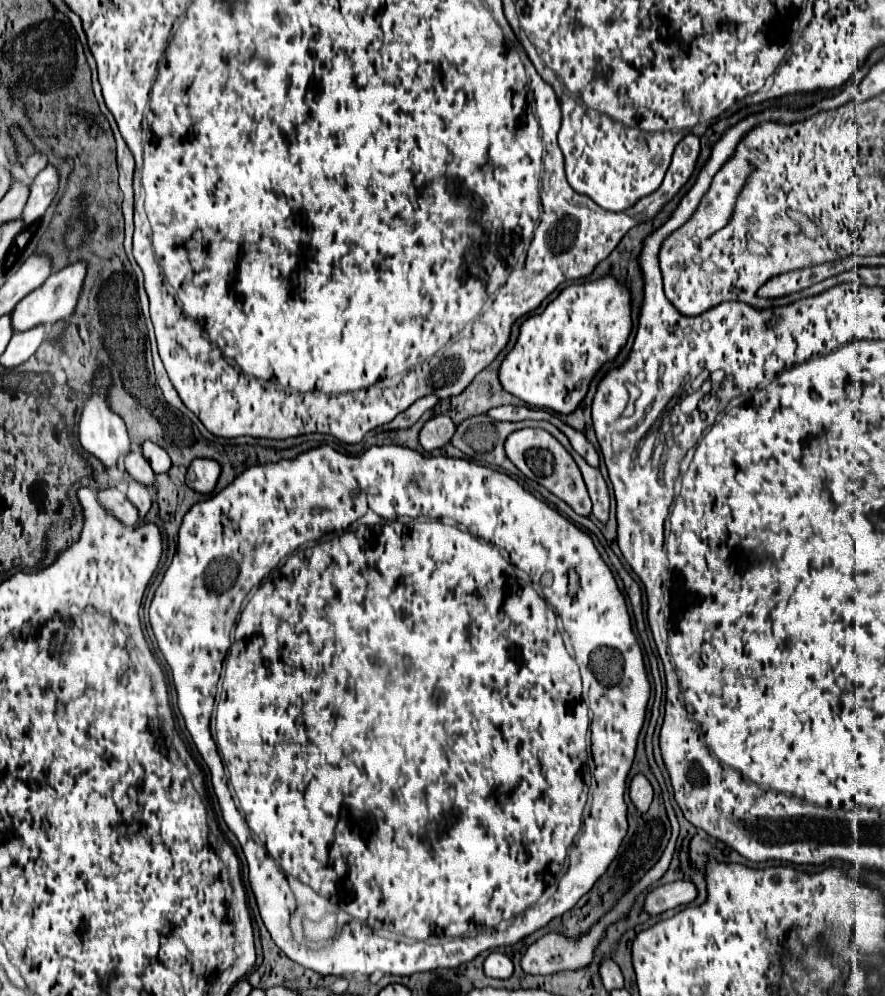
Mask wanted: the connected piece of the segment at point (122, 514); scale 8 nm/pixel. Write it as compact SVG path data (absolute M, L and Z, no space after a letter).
M117 488L99 490L97 496L99 496L101 504L109 512L113 512L123 524L127 524L127 526L137 526L139 524L139 512L137 512L137 508L133 508L131 500L123 492L119 492Z

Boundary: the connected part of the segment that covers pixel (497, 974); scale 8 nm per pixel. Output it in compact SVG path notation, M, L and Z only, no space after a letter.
M491 952L491 954L487 956L485 964L483 964L483 970L485 970L485 974L491 976L491 978L501 978L501 980L505 980L505 978L509 978L509 976L513 974L513 962L511 962L511 958L509 958L507 954L503 954L503 952Z

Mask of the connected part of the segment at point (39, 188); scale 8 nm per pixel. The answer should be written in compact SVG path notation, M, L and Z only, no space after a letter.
M49 164L45 170L37 174L37 178L31 184L31 194L21 216L25 224L37 222L45 214L45 210L57 196L57 190L59 190L59 170L53 164Z

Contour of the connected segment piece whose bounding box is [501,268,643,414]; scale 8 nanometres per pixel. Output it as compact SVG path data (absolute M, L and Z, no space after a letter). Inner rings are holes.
M639 268L639 274L641 274L641 288L639 288L639 290L633 290L633 292L631 292L631 306L629 306L629 292L627 292L627 288L625 288L625 286L623 286L623 284L619 284L619 282L617 282L617 280L615 280L615 278L601 278L601 280L597 280L597 282L585 282L585 284L571 284L571 286L567 286L567 288L565 288L565 290L561 290L561 294L559 294L559 296L557 296L557 298L555 298L555 300L553 300L553 302L549 302L549 306L547 306L547 308L545 308L545 310L543 310L543 314L535 314L535 316L531 316L531 318L527 318L527 320L525 320L525 322L523 322L523 324L521 324L521 332L519 332L519 340L517 340L517 344L515 344L515 346L513 346L513 350L511 350L511 352L509 352L509 354L507 354L507 358L505 358L505 360L503 360L503 364L501 364L501 384L503 384L503 388L505 388L505 390L507 390L507 392L511 392L511 394L513 394L513 396L517 396L517 398L521 398L521 400L523 400L523 402L527 402L527 404L531 404L531 406L535 406L535 408L547 408L547 410L555 410L555 412L561 412L561 414L569 414L569 412L573 412L573 410L575 410L575 408L579 408L579 406L577 407L577 404L579 404L579 402L581 402L581 400L583 400L583 398L585 398L585 394L587 394L587 388L589 388L589 391L591 391L591 388L592 388L592 390L593 390L591 392L591 404L592 404L592 400L593 400L593 397L594 397L595 392L597 390L597 386L598 386L599 382L602 380L602 378L605 376L605 374L607 374L607 372L609 370L621 366L621 364L623 364L623 362L625 362L627 360L627 356L629 356L629 352L631 351L631 348L633 346L633 342L634 342L634 339L635 339L635 336L637 333L638 318L639 318L639 312L640 312L640 308L641 308L641 302L643 301L643 275L641 272L641 268ZM565 360L569 360L569 362L571 362L571 364L573 364L573 372L569 372L569 374L565 374L565 370L563 370L563 362L565 362Z

